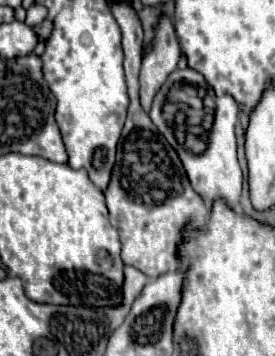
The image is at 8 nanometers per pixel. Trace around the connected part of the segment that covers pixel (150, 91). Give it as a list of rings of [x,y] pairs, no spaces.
[[[161,16],[155,28],[153,48],[143,58],[139,82],[141,82],[141,106],[149,112],[151,102],[159,86],[167,80],[167,76],[177,68],[181,58],[179,42],[175,36],[175,28],[169,16]]]

